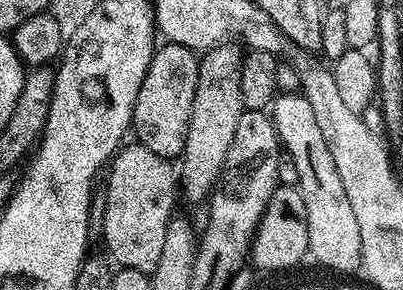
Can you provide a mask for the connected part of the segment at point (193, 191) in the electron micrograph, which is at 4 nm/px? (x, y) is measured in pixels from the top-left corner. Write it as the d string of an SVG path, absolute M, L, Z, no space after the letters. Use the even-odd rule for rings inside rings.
M227 42L201 53L198 61L192 118L188 122L188 134L180 157L180 192L194 204L201 200L203 203L218 183L224 158L228 158L228 146L232 146L232 137L236 135L236 126L240 123L240 114L244 111L240 94L243 55L243 49L237 43Z

